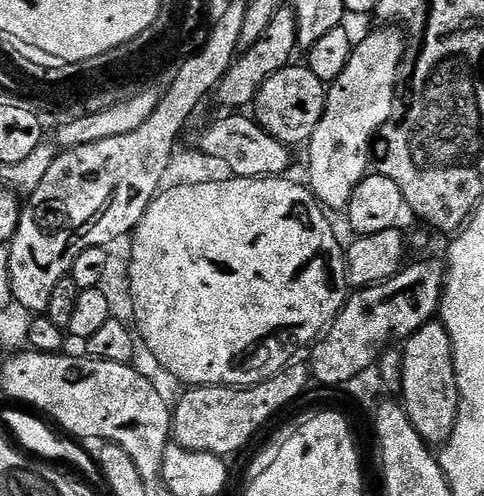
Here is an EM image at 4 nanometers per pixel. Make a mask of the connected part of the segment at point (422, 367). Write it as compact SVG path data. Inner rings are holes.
M429 322L403 341L401 362L402 407L414 430L429 446L448 443L460 415L460 391L452 361L452 340L439 322Z

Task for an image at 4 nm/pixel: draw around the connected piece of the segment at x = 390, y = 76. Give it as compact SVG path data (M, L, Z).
M380 26L377 32L372 32L364 41L357 43L350 54L350 62L346 62L346 70L338 74L338 78L327 89L324 97L324 113L308 140L308 180L312 192L325 209L347 209L354 190L361 180L369 175L368 143L372 135L379 133L392 113L390 105L396 100L396 75L400 72L400 62L404 58L406 36L399 27Z

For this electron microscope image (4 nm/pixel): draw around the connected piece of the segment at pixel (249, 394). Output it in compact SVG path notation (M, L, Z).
M302 363L282 369L277 376L272 376L261 384L189 387L185 391L188 393L174 404L171 439L186 450L231 457L231 452L246 447L255 438L256 431L275 412L280 412L287 404L294 403L307 390L308 382L310 383L310 372Z

